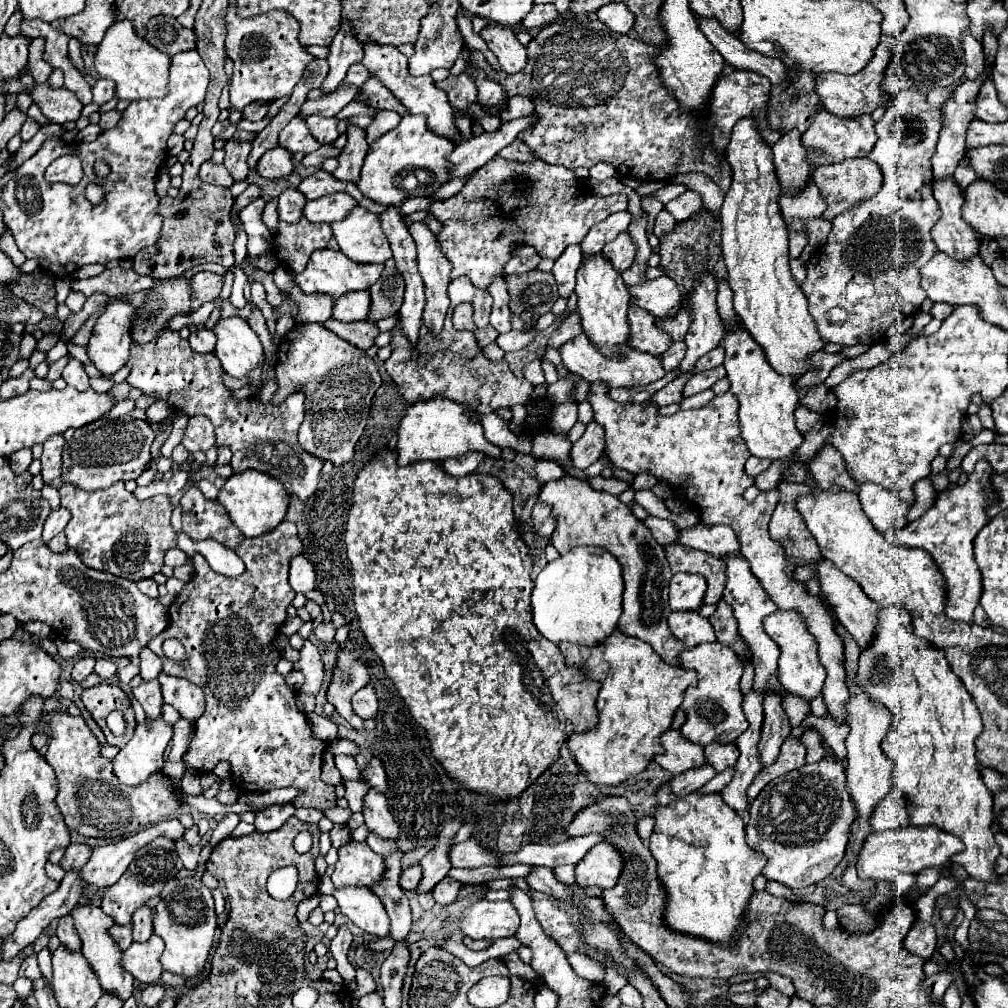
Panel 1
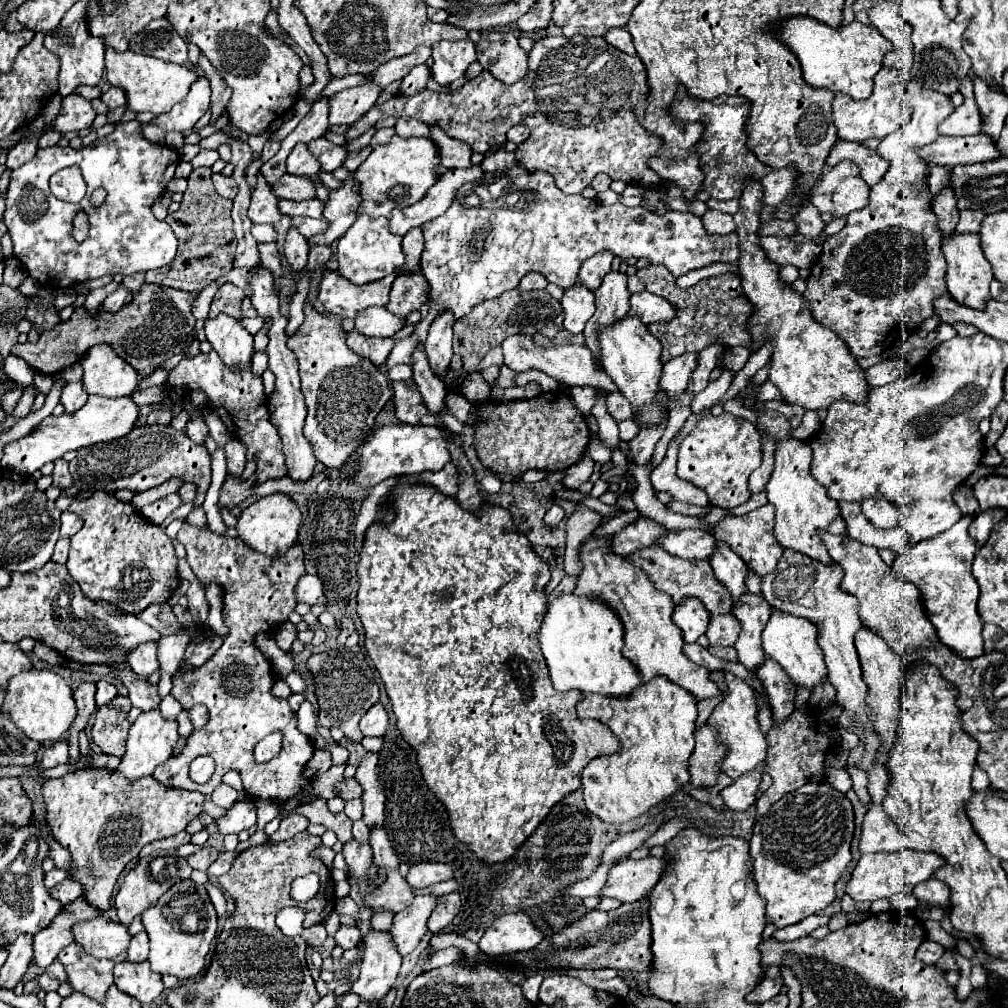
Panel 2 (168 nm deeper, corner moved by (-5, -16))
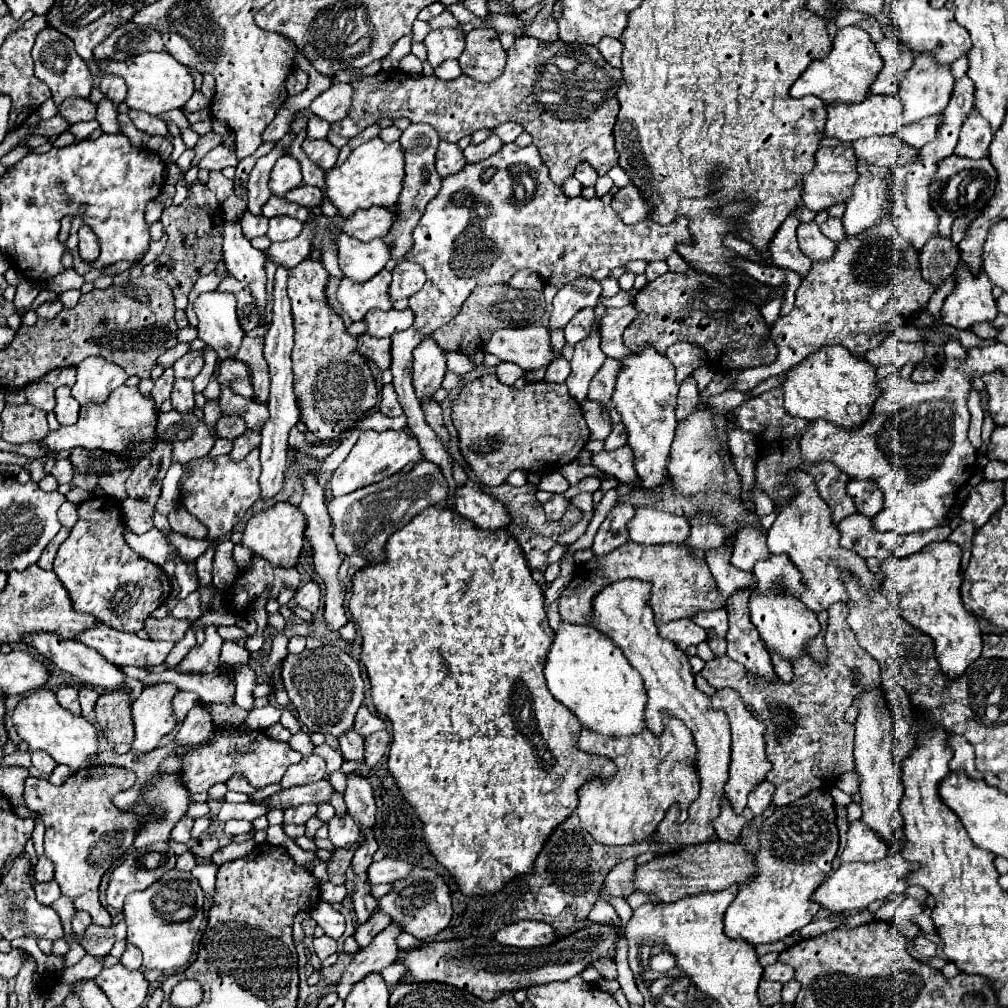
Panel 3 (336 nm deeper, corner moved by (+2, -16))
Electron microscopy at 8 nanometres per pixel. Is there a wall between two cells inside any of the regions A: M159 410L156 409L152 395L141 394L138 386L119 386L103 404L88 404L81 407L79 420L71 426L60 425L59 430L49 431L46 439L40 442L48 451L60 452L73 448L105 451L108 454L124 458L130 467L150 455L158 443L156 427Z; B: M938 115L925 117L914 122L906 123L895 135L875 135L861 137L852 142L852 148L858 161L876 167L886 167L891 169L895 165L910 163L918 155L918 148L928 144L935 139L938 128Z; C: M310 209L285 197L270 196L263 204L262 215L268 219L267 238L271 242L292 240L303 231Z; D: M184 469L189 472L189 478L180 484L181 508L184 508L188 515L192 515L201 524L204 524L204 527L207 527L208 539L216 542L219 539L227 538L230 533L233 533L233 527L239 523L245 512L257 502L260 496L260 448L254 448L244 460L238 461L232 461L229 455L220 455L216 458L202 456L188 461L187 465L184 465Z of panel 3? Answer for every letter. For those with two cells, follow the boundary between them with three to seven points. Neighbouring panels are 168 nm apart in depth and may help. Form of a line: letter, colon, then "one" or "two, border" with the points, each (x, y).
A: one
B: two, border (894, 135), (905, 146), (917, 149)
C: two, border (268, 219), (275, 215), (284, 214), (295, 217), (303, 223)
D: one

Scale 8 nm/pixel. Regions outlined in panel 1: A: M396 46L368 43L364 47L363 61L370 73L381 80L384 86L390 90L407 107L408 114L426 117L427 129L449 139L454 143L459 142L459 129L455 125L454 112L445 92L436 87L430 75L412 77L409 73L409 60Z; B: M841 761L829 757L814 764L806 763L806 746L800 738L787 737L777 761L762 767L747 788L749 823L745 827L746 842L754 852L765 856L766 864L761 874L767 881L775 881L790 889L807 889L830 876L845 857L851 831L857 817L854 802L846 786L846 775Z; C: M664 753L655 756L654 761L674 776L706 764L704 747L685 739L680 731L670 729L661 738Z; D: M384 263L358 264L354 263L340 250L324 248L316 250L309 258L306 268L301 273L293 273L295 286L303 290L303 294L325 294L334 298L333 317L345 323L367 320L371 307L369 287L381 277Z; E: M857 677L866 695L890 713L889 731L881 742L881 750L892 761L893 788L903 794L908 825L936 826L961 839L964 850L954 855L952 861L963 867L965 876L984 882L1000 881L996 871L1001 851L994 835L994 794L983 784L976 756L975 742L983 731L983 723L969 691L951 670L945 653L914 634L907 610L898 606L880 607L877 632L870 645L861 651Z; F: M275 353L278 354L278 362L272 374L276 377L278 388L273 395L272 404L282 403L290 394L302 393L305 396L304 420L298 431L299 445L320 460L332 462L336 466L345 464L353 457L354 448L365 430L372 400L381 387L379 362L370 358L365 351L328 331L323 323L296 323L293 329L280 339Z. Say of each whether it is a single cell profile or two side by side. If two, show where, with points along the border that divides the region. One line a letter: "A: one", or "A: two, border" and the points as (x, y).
A: one
B: two, border (806, 763), (796, 769), (791, 769), (778, 775), (750, 801)
C: one
D: two, border (367, 291), (349, 291), (334, 299)
E: one
F: one

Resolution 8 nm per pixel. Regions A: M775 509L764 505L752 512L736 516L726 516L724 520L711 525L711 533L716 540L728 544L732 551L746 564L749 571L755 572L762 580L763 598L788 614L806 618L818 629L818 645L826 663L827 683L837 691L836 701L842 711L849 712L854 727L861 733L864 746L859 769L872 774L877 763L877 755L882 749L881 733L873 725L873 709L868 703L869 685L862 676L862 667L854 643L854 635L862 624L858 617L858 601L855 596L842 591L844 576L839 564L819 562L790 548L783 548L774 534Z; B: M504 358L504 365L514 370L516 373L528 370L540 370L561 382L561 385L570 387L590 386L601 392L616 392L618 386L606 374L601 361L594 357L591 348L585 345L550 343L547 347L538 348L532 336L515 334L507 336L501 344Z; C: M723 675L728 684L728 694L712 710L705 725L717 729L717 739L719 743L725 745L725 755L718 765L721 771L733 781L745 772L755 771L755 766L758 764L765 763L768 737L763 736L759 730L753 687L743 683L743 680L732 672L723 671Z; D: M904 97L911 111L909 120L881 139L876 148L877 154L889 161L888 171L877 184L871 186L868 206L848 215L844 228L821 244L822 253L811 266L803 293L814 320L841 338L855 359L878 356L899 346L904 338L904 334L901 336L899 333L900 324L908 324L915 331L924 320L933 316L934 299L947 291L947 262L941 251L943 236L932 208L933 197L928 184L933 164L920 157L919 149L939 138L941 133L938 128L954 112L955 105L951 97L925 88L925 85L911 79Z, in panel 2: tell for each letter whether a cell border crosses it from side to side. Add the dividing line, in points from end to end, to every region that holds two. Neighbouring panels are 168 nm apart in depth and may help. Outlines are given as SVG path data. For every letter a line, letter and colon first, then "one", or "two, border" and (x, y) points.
A: two, border (785, 548), (775, 568), (763, 579)
B: one
C: one
D: one

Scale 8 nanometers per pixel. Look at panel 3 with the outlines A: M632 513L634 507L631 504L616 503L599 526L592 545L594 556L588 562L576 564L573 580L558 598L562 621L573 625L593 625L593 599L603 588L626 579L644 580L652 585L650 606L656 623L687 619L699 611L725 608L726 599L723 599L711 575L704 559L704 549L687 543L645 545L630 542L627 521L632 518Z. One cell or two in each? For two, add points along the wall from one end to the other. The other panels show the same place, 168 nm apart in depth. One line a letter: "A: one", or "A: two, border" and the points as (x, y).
A: two, border (627, 541), (615, 547), (609, 553), (594, 555)

